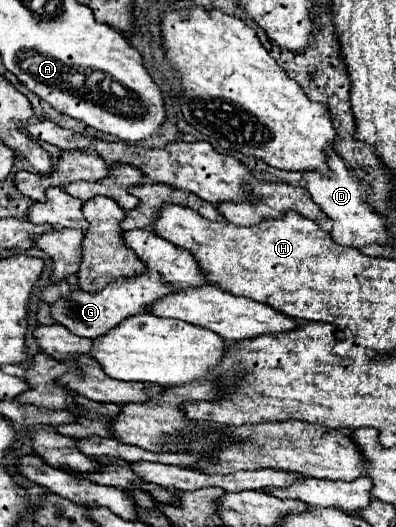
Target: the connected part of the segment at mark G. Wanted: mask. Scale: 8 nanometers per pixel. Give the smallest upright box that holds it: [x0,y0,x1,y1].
[50,228,208,338]

